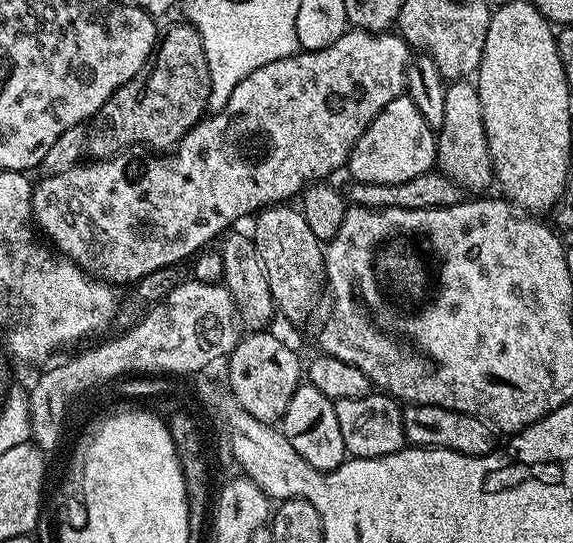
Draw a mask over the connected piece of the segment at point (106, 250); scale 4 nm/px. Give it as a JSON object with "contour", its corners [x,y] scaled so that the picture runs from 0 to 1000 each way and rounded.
{"contour":[[[606,53],[592,72],[579,76],[579,83],[572,83],[572,90],[527,94],[496,105],[489,112],[475,112],[468,120],[447,127],[447,134],[433,134],[433,142],[426,142],[426,149],[419,149],[419,157],[412,157],[412,164],[405,164],[405,179],[398,179],[391,201],[347,219],[344,230],[328,238],[328,245],[321,245],[311,269],[295,282],[257,282],[248,274],[222,274],[206,285],[194,285],[190,293],[150,297],[157,300],[145,298],[115,317],[68,328],[58,339],[52,361],[61,413],[70,420],[72,431],[106,468],[117,471],[134,492],[143,494],[162,512],[180,516],[194,525],[208,525],[206,521],[239,523],[241,516],[250,514],[255,506],[264,506],[267,499],[302,494],[305,490],[302,484],[311,484],[316,477],[325,475],[330,479],[344,470],[361,451],[372,449],[366,446],[373,438],[379,442],[389,429],[403,424],[414,413],[408,411],[414,403],[422,403],[428,396],[436,394],[442,398],[461,381],[497,376],[501,370],[511,368],[506,365],[513,357],[518,361],[536,341],[567,331],[562,330],[567,322],[576,322],[581,315],[593,313],[595,308],[599,313],[611,298],[611,284],[621,260],[639,243],[642,230],[649,230],[654,215],[682,186],[703,180],[709,166],[709,129],[717,107],[717,83],[693,61],[654,61]]]}

